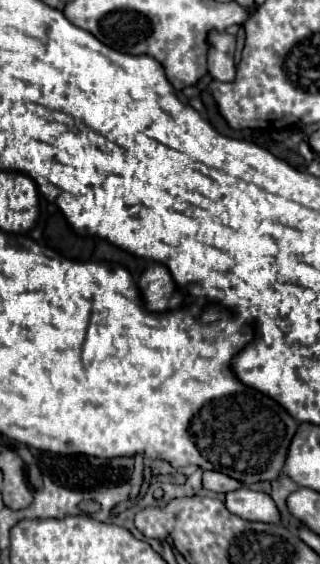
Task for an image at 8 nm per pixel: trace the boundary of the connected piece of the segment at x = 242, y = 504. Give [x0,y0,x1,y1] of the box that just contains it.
[225,487,279,523]

